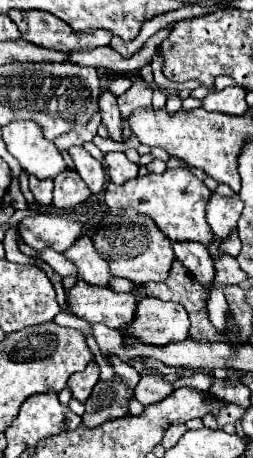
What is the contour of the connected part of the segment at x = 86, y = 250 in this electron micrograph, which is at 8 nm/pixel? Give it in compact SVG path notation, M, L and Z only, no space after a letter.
M89 235L79 237L67 251L65 257L73 261L77 267L77 277L83 279L89 285L107 285L111 275L109 275L109 263L101 259L101 255L95 251Z

